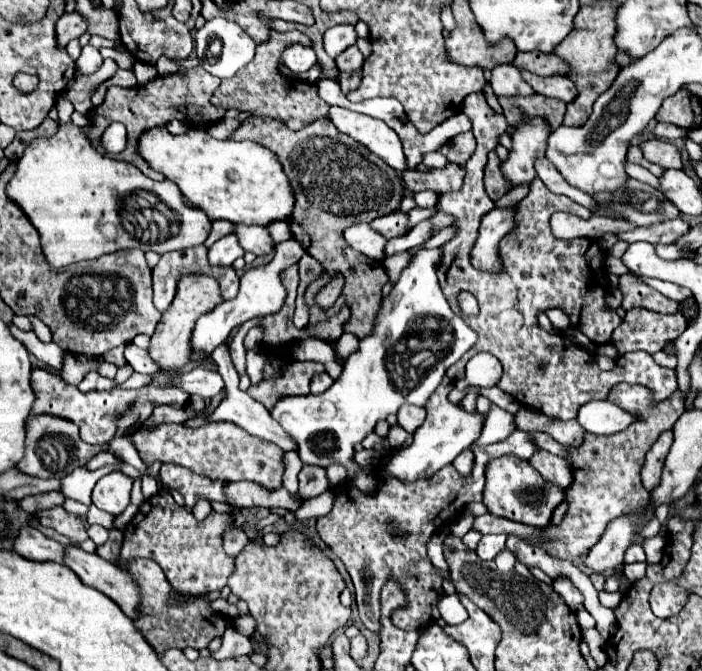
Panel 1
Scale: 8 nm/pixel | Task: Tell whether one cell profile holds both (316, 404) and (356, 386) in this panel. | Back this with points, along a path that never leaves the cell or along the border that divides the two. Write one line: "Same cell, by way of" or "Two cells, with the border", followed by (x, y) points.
Same cell, by way of (316, 403)

